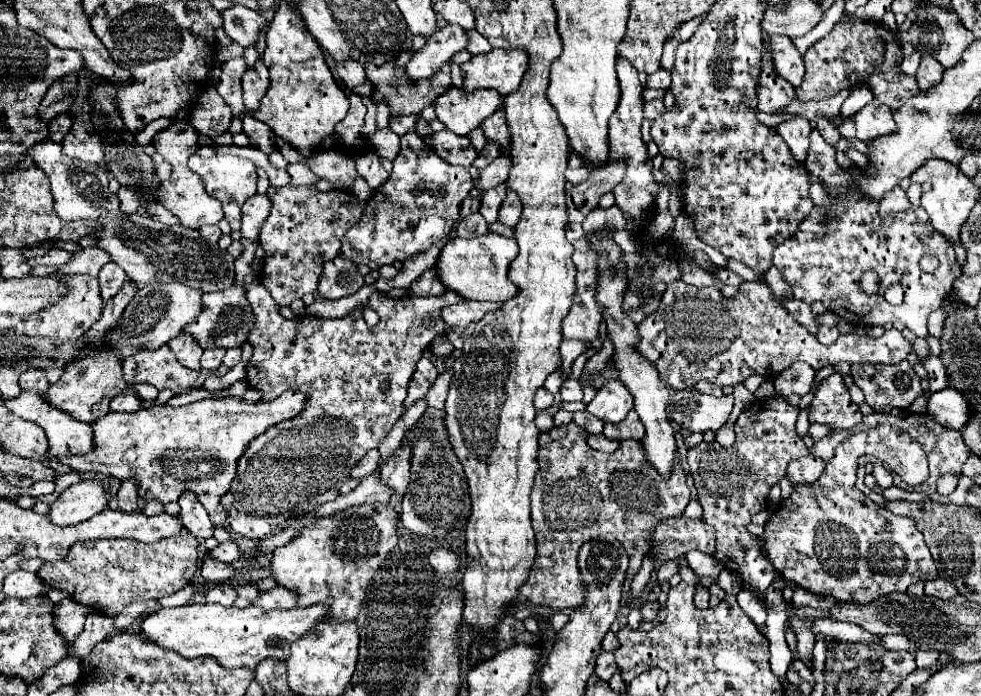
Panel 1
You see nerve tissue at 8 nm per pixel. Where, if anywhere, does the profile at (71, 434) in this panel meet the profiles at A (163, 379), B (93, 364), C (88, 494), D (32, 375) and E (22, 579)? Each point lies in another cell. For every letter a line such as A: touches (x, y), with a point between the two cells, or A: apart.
A: apart
B: touches (65, 412)
C: apart
D: touches (33, 391)
E: apart

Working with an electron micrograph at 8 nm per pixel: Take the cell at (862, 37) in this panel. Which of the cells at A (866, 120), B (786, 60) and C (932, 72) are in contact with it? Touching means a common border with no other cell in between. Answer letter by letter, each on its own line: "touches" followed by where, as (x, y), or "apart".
A: touches (882, 103)
B: touches (803, 74)
C: touches (917, 84)

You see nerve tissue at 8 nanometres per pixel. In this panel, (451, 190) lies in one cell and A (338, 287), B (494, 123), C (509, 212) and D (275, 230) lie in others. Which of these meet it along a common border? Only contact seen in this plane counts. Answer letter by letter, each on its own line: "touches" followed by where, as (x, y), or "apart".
A: touches (348, 259)
B: apart
C: apart
D: touches (350, 227)

